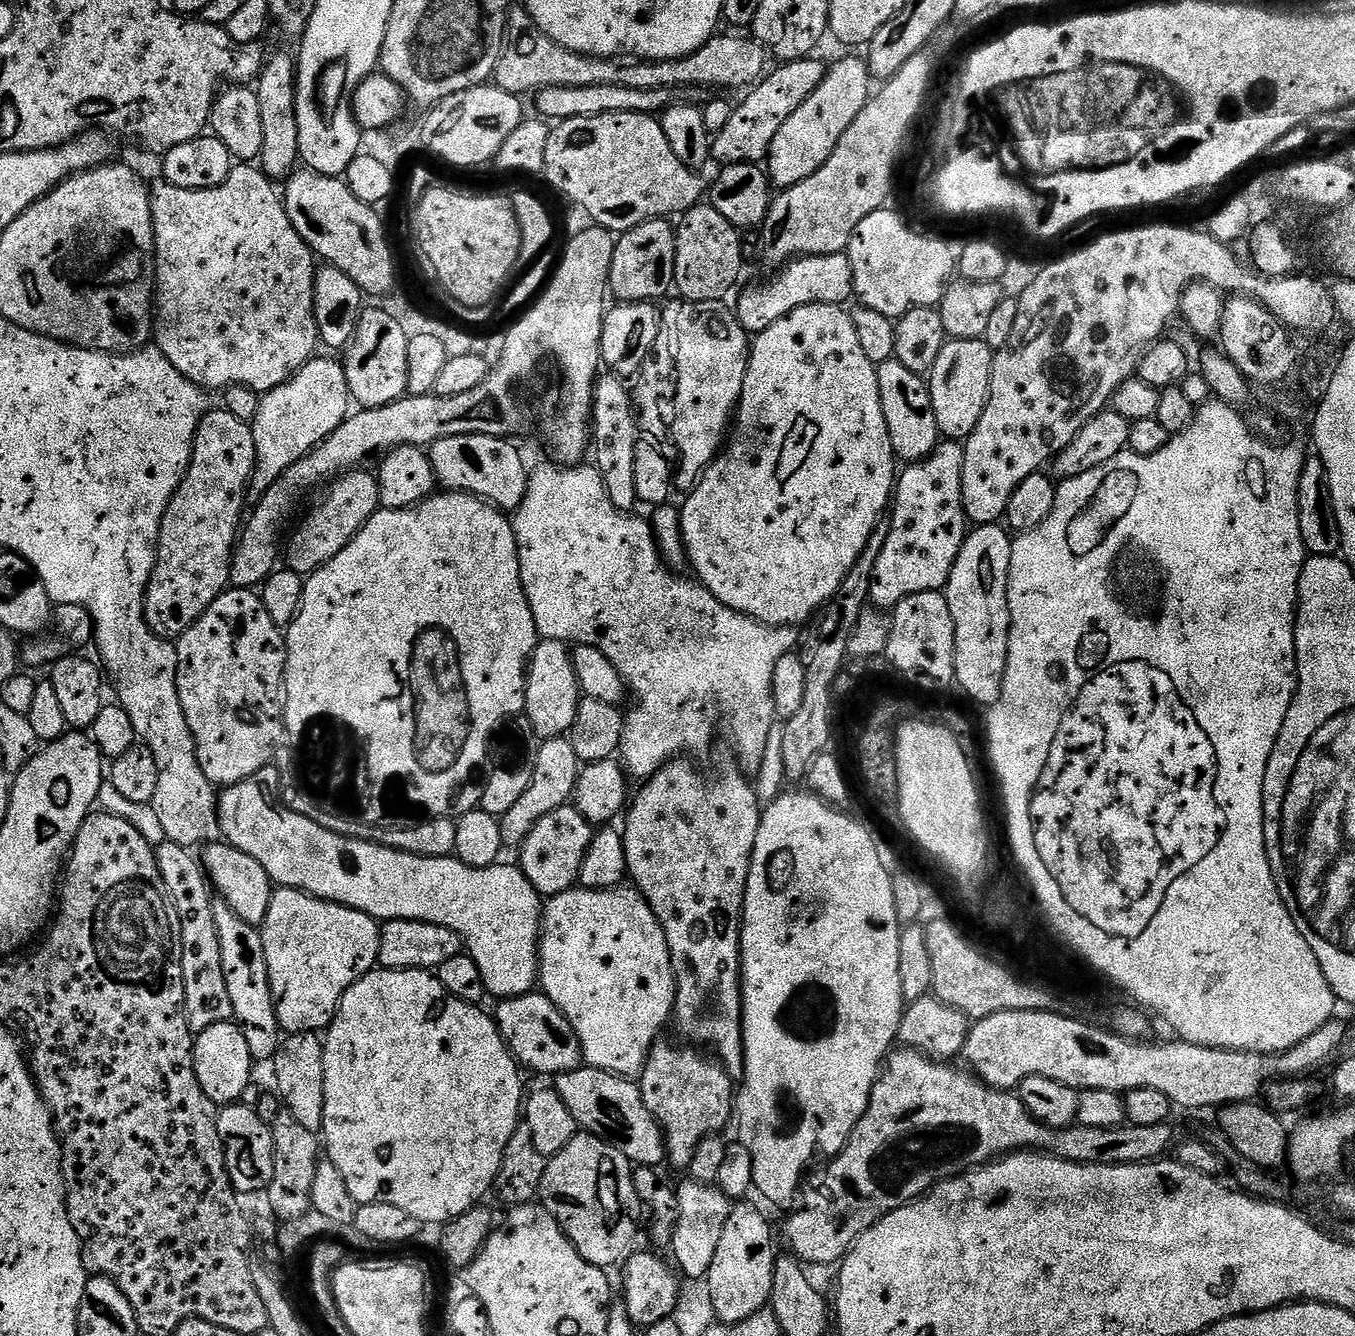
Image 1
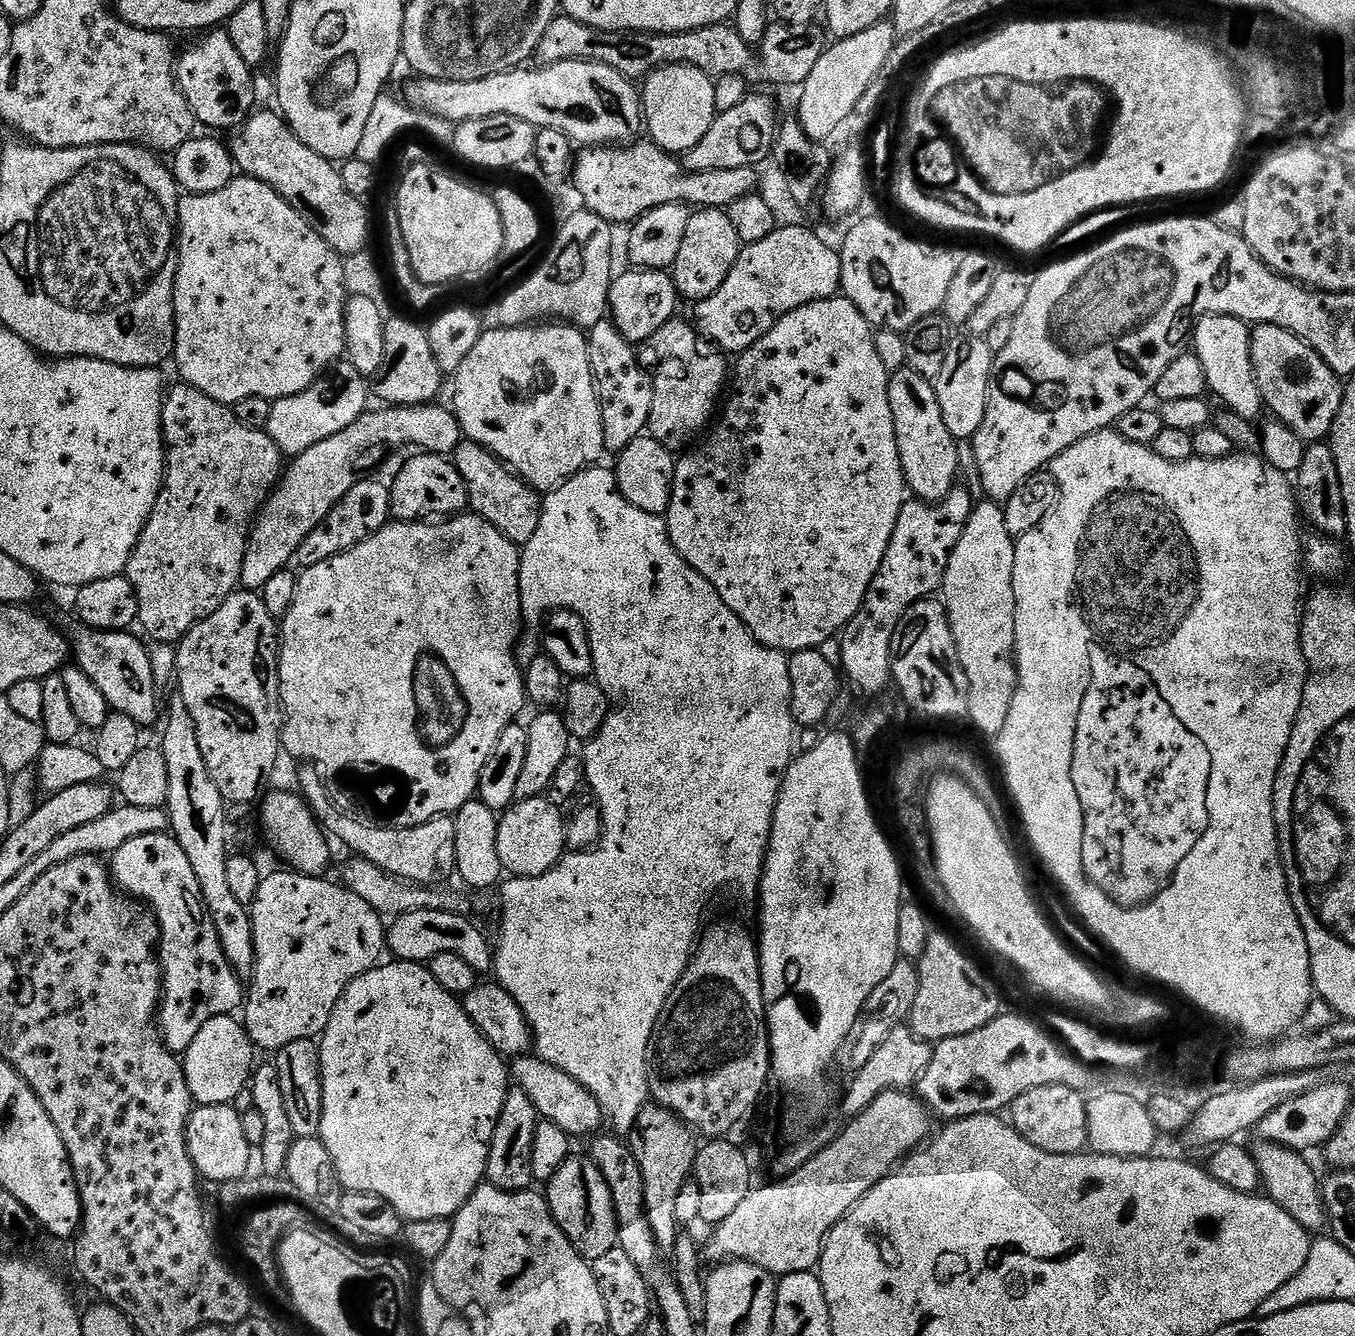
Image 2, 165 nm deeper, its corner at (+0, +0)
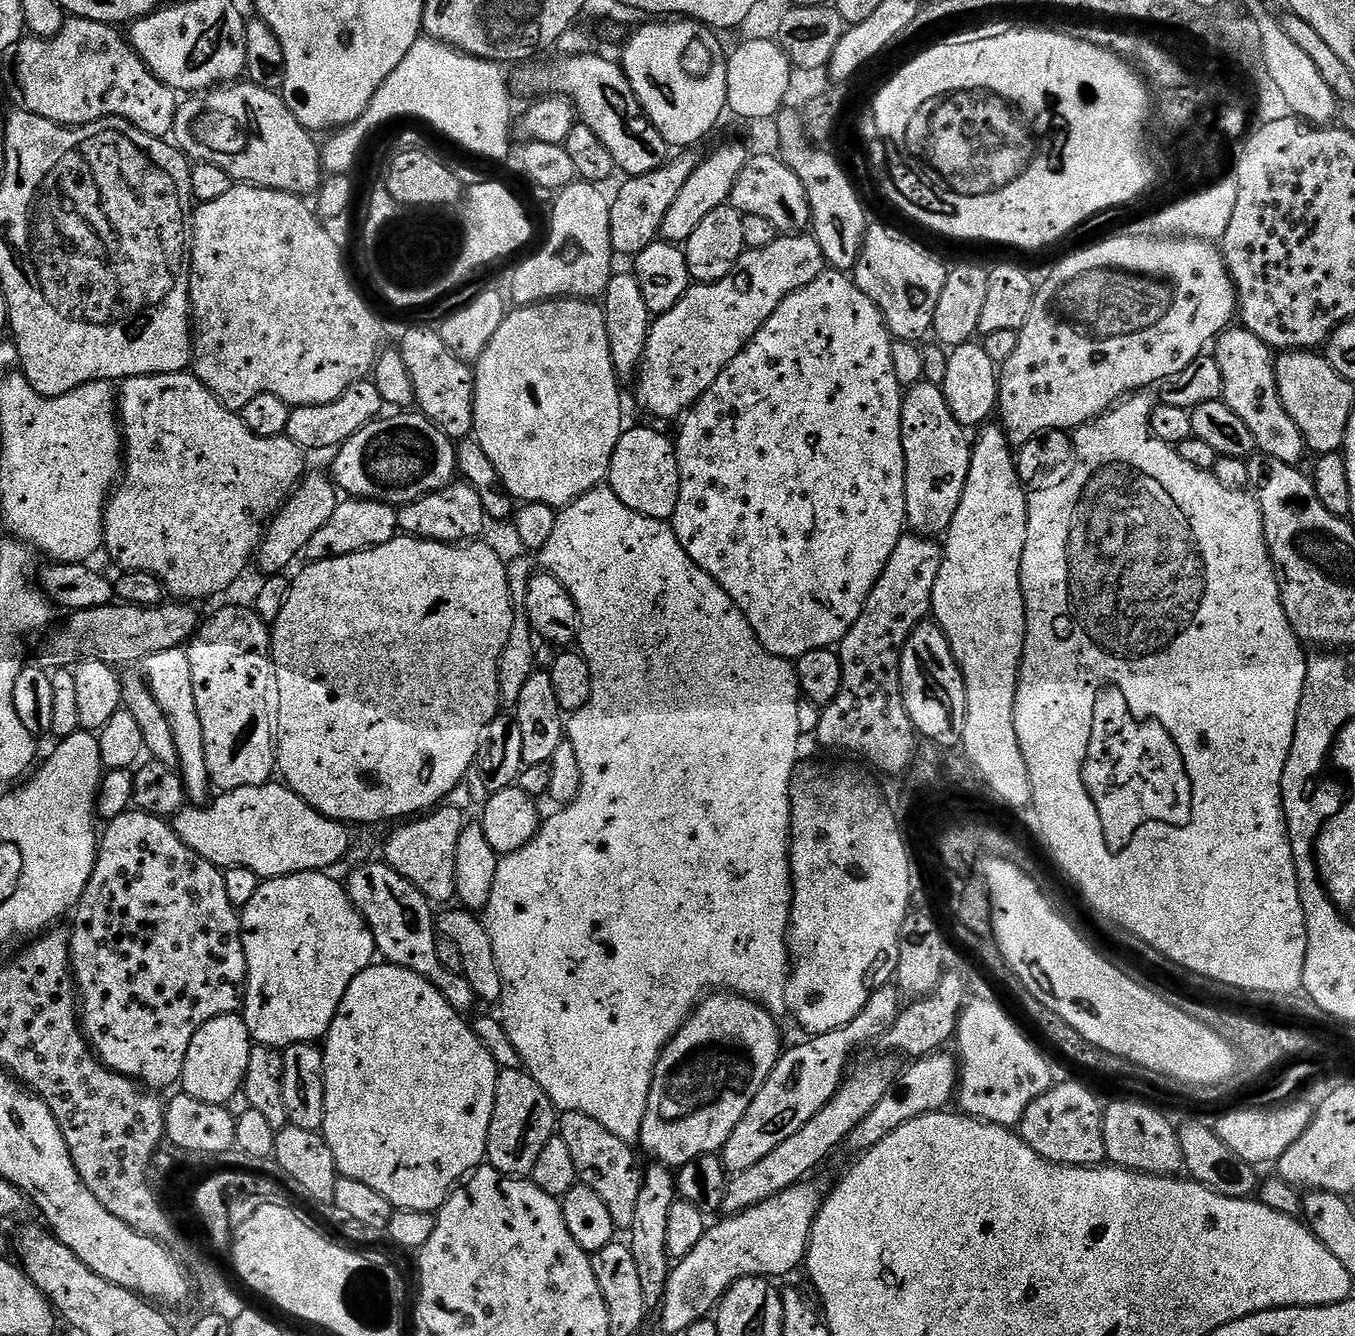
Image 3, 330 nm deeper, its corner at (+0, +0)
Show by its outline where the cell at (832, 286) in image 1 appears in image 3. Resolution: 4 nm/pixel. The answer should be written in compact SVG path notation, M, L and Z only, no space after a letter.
M780 234L774 242L770 242L770 246L765 248L749 248L745 250L738 262L734 266L734 270L730 270L730 274L726 274L726 278L722 278L713 284L697 284L693 283L688 289L688 293L680 299L678 303L670 310L659 313L653 319L648 329L648 341L646 342L646 350L644 351L644 359L640 361L640 371L636 384L636 396L640 399L640 404L652 416L657 416L660 420L672 420L683 417L688 409L696 403L697 400L703 396L706 390L710 390L710 386L714 386L714 382L722 374L722 370L733 360L733 358L743 352L746 345L752 341L758 334L758 330L770 318L770 314L774 314L774 310L778 310L780 303L786 299L790 294L794 294L798 290L802 290L806 286L810 286L810 282L814 282L826 270L826 261L823 256L822 246L812 234Z

